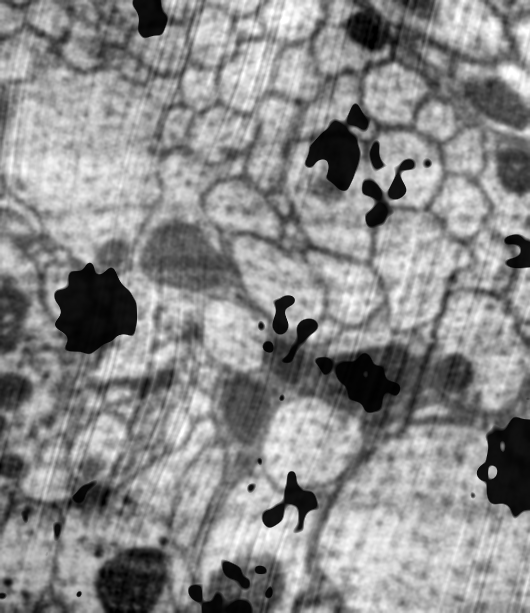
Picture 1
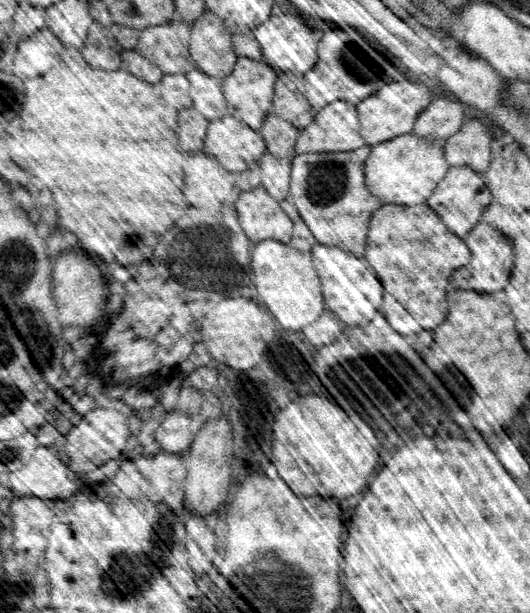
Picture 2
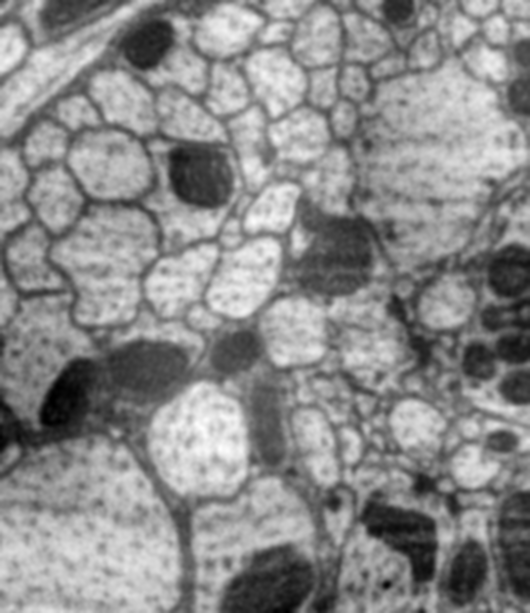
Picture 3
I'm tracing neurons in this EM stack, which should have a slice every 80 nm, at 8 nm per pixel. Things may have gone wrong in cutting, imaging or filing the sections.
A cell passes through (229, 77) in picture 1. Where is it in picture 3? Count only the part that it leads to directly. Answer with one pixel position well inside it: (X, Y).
(280, 84)

